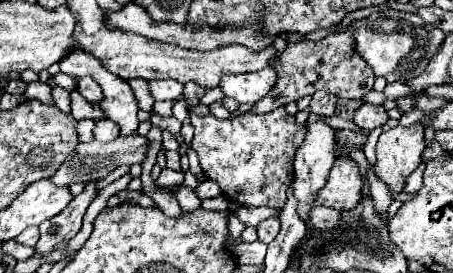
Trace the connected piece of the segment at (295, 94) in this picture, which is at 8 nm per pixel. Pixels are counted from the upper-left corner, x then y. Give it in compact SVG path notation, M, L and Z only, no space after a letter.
M350 30L340 34L330 34L320 42L298 42L288 44L288 48L274 60L272 68L278 74L276 84L272 90L260 98L250 112L272 112L280 106L286 106L288 102L296 102L304 96L314 94L316 90L326 90L336 94L338 98L364 98L374 84L374 72L362 58L354 54L354 46L350 46L350 40L354 42Z

